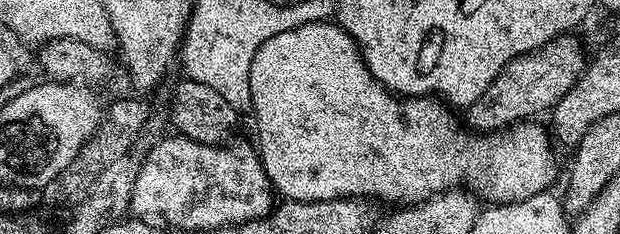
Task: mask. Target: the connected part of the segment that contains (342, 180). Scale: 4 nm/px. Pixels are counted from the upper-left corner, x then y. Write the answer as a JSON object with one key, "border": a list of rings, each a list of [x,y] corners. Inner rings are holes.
{"border":[[[332,20],[308,21],[303,23],[303,27],[279,31],[279,35],[271,35],[271,39],[267,39],[267,43],[258,47],[255,57],[251,59],[251,71],[249,72],[249,109],[251,114],[253,113],[253,125],[257,128],[255,148],[261,154],[261,162],[267,171],[267,179],[273,184],[274,190],[286,201],[330,201],[336,197],[358,199],[378,197],[381,201],[398,201],[396,203],[398,206],[408,207],[416,205],[418,201],[425,201],[437,193],[442,193],[445,189],[468,187],[475,191],[478,198],[486,197],[486,202],[510,203],[525,200],[529,196],[548,190],[552,186],[552,181],[557,177],[557,161],[553,158],[554,142],[551,140],[550,130],[546,126],[544,129],[543,126],[536,125],[538,123],[536,120],[526,119],[520,123],[514,123],[498,133],[492,131],[486,132],[484,135],[463,137],[456,119],[453,118],[454,110],[448,104],[442,103],[432,96],[400,97],[396,93],[389,92],[384,85],[380,85],[371,75],[367,63],[361,58],[361,52],[357,44],[353,42],[353,37],[347,35],[347,31]]]}

